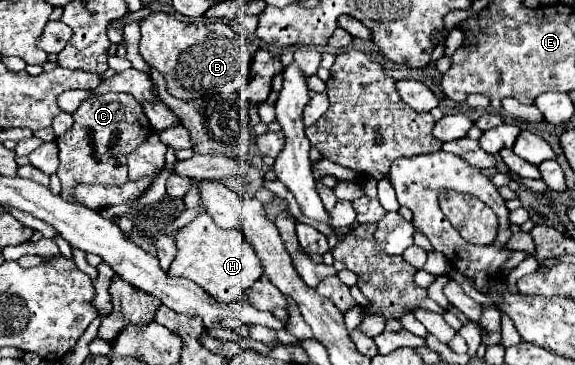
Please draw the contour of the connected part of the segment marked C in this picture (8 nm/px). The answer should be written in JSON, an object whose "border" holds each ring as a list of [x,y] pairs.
{"border":[[[107,92],[95,94],[81,102],[81,106],[73,112],[73,126],[65,136],[57,136],[55,144],[59,146],[61,166],[57,176],[63,184],[63,194],[67,202],[71,200],[71,188],[79,184],[107,184],[119,186],[127,182],[127,156],[133,152],[149,134],[153,134],[151,124],[147,124],[147,116],[143,116],[143,108],[131,94]]]}

